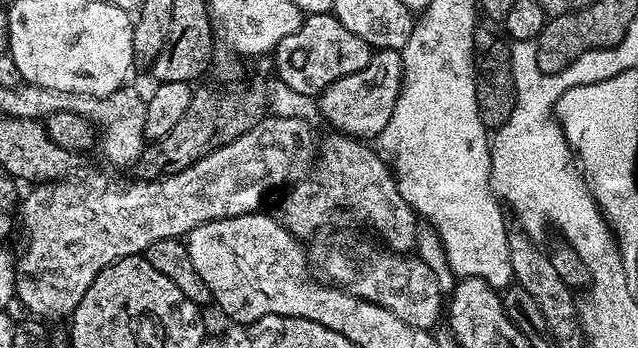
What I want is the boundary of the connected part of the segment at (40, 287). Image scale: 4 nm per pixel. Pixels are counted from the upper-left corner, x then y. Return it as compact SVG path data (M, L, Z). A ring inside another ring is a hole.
M270 114L263 123L220 146L215 152L209 152L200 158L200 162L188 166L188 170L163 176L160 180L138 178L135 184L126 185L118 180L109 180L102 172L86 172L83 176L70 174L60 180L35 183L31 187L34 189L27 196L25 193L20 204L20 224L26 227L26 249L16 260L17 303L38 318L69 317L84 298L88 286L92 286L96 274L104 271L109 264L115 264L125 256L144 254L148 246L152 246L152 242L160 242L160 238L185 237L204 222L259 211L269 192L277 193L311 171L313 140L309 126L300 117Z

